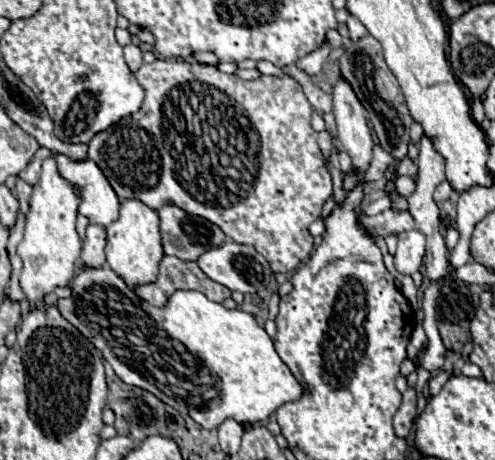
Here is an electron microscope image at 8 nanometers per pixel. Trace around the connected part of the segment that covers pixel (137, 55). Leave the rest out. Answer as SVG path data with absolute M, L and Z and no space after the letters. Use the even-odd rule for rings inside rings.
M135 44L125 46L125 62L127 62L127 66L129 66L131 72L137 72L141 68L141 64L143 64L143 52L139 50L139 46L135 46Z

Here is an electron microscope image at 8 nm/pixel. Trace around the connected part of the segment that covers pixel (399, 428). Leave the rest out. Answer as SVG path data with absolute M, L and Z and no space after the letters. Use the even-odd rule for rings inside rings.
M407 390L403 394L403 404L397 410L395 418L393 418L393 430L397 434L397 438L407 438L411 434L411 426L413 426L413 418L415 418L415 390Z

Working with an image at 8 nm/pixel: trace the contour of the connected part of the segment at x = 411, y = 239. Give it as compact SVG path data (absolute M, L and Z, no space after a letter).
M411 230L399 234L399 246L393 256L393 264L399 274L403 276L415 274L423 262L423 256L425 256L425 236L421 236L421 232Z

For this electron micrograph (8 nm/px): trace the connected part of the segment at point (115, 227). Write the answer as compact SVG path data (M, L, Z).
M123 200L119 208L119 220L107 226L107 262L111 270L129 286L143 286L157 280L159 262L165 256L159 234L157 212L141 204L139 200Z

